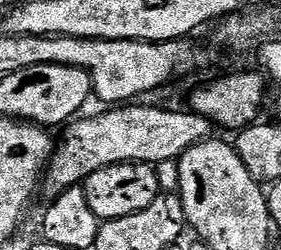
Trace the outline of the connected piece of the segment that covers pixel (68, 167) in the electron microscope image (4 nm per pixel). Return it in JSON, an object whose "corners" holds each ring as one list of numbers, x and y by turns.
{"corners":[[122,104,117,108,103,109,106,110,103,114,94,114,91,118,82,116,71,121,61,131,62,139,59,142,57,139,53,147,44,174,45,185,47,182,54,192,61,192,85,183,86,178,100,168,121,162,172,162,181,158,188,148,211,137,212,123,204,116,185,109,161,110,158,106,138,105,142,104]]}

